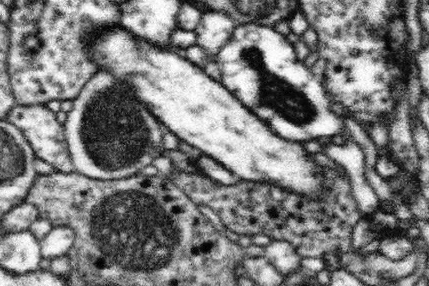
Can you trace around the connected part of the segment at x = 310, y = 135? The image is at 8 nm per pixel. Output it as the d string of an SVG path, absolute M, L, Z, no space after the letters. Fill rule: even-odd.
M254 22L242 24L226 42L217 66L224 87L281 138L304 143L329 141L334 136L351 139L344 118L330 110L327 88L310 68L300 62L294 45L274 28Z

